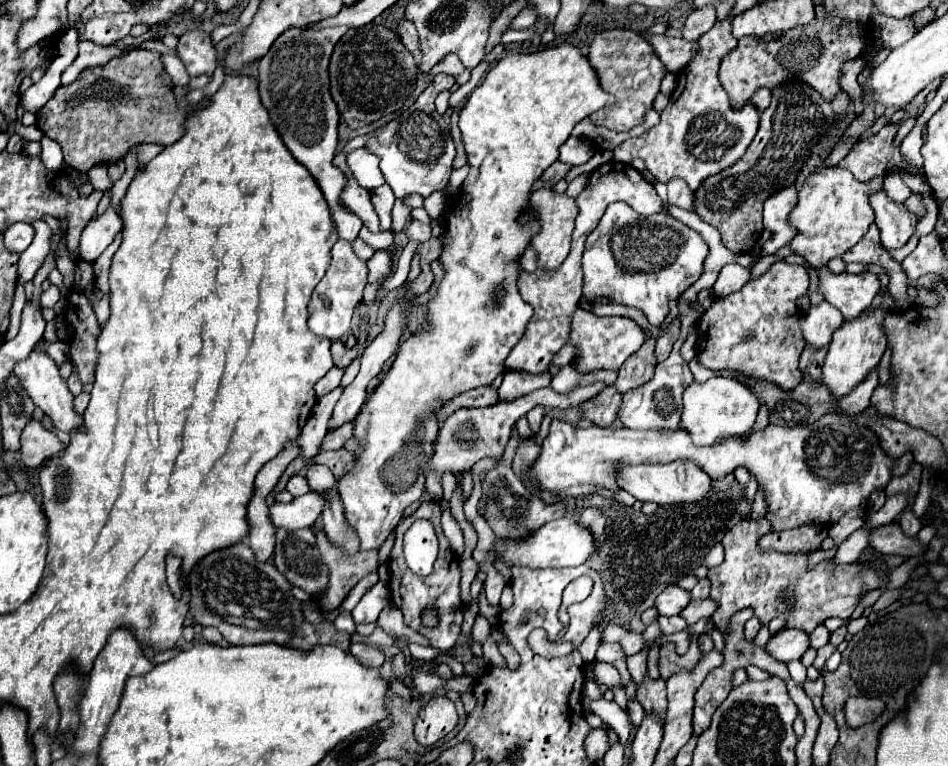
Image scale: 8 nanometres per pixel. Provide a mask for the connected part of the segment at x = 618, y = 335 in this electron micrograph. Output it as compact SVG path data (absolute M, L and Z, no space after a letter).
M578 308L572 316L572 332L570 332L568 342L578 346L578 352L572 360L572 366L578 372L592 372L600 368L618 370L624 364L624 360L644 344L644 330L630 318L622 318L622 316L600 318L588 310Z

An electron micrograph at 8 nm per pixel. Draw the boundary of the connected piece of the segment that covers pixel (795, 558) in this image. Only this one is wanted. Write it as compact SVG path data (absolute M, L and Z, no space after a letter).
M760 518L758 522L754 520L742 520L738 522L736 526L732 526L722 544L724 544L724 550L726 550L726 558L720 566L714 566L710 568L708 572L708 578L712 582L712 588L710 588L710 598L718 602L718 610L714 612L712 620L714 620L714 626L724 632L726 630L726 624L728 624L728 618L742 610L742 608L752 608L754 614L760 618L762 624L768 624L772 618L776 618L778 614L786 612L790 606L794 606L794 614L788 618L786 622L786 628L800 628L804 632L812 632L820 622L824 622L826 618L842 618L846 620L854 608L858 606L860 602L860 594L864 590L874 590L874 588L882 588L888 584L888 578L878 578L878 574L874 572L874 568L862 568L860 564L844 564L844 566L834 566L832 560L824 560L820 562L816 568L812 570L806 570L806 552L802 554L778 554L774 550L758 550L758 538L768 534L770 532L770 524Z

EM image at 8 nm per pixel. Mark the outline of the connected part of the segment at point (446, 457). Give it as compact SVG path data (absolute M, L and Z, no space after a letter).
M594 382L588 386L580 386L570 394L558 394L552 388L540 388L534 390L526 396L520 396L512 402L498 402L486 408L462 408L456 410L440 428L438 440L434 444L434 456L432 456L432 464L430 464L430 472L426 478L426 490L434 496L434 500L440 500L442 496L442 486L438 480L440 472L452 472L452 474L460 474L464 470L470 470L478 460L482 458L498 458L504 454L504 448L510 440L508 432L514 426L514 422L518 418L522 418L524 414L528 414L536 404L542 404L544 408L570 408L576 404L586 402L588 398L594 398L596 394L600 394L604 388L608 388L606 382Z

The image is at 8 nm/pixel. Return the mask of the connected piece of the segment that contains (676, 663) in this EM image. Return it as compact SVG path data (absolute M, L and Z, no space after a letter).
M696 642L690 644L690 650L684 655L678 655L675 650L675 644L670 643L662 647L659 650L660 659L658 664L658 670L660 670L660 676L666 680L674 670L678 668L686 668L686 666L694 666L694 662L698 662L700 658L700 652L696 648Z

